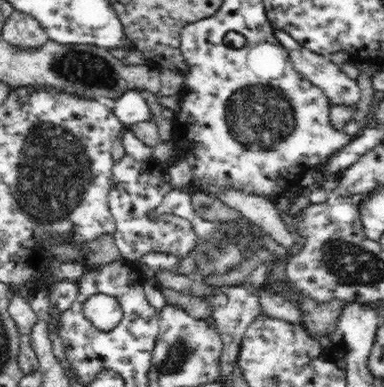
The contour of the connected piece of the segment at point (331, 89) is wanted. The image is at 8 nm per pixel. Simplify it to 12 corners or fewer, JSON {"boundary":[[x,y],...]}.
{"boundary":[[274,29],[294,68],[332,106],[361,99],[356,79],[329,58]]}

